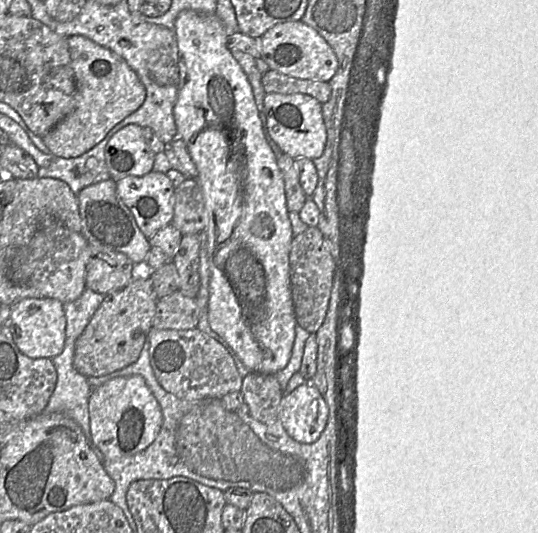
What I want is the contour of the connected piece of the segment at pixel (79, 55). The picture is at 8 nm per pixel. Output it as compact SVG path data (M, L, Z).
M82 35L69 37L68 45L76 83L75 105L69 115L42 137L49 152L58 158L78 157L91 150L119 122L140 108L146 99L145 86L123 58Z

